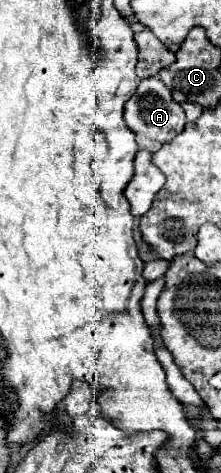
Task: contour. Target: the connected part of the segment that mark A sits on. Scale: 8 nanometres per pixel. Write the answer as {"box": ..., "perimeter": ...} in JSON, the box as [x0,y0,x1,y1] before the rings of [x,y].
{"box":[124,80,186,144],"perimeter":[[[144,80],[144,86],[126,102],[124,120],[132,132],[160,144],[170,142],[186,124],[184,110],[172,100],[170,90],[168,96],[160,96],[156,86],[150,86],[150,80]]]}

